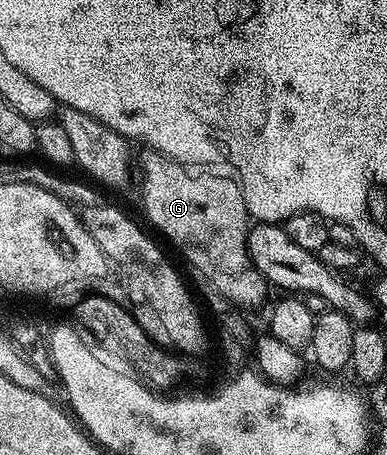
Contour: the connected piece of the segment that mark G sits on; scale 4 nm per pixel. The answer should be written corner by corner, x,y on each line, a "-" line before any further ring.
157,153
149,157
151,159
142,163
142,203
146,206
151,225
159,227
182,250
183,257
207,279
207,284
222,293
237,308
260,306
266,299
268,282
250,259
248,216
237,182
233,178
225,179
222,175
193,175
190,172
193,170

